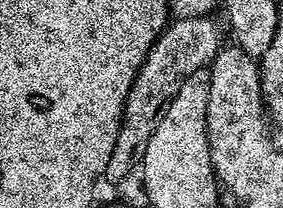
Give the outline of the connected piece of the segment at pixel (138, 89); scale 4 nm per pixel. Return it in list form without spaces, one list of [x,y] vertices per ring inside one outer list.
[[[199,16],[198,18],[173,19],[165,28],[163,34],[154,42],[150,54],[142,62],[134,82],[130,86],[130,94],[124,103],[124,117],[120,119],[118,138],[114,142],[114,154],[110,154],[107,175],[120,180],[132,167],[139,165],[146,154],[146,146],[150,146],[150,137],[154,130],[158,130],[158,122],[162,122],[162,114],[170,106],[174,94],[182,86],[182,82],[190,74],[207,69],[213,58],[220,53],[222,41],[220,41],[220,28],[215,24],[212,16]]]

